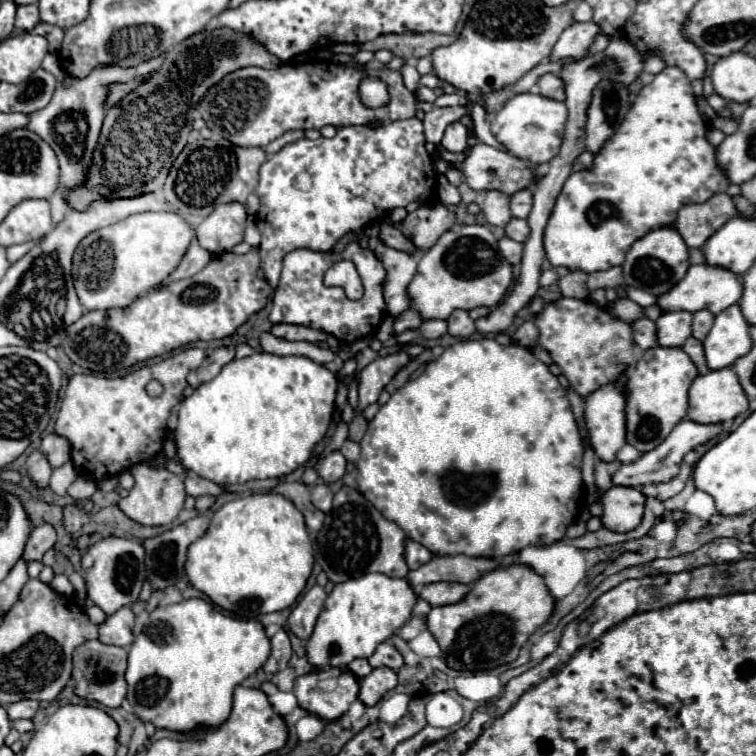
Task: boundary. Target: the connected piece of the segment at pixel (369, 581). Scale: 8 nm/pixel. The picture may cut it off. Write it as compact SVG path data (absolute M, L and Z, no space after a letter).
M366 573L362 577L338 583L324 601L314 633L306 643L308 661L318 669L326 669L348 665L358 657L370 657L382 641L394 635L410 619L416 601L418 595L408 579Z

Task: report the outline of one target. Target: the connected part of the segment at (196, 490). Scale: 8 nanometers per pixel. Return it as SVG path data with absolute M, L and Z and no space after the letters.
M188 475L184 479L184 487L186 487L186 493L192 495L192 497L200 497L200 495L222 495L222 487L208 481L208 479L202 479L198 475Z

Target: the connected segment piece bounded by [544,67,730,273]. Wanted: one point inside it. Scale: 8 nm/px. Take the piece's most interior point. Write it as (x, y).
(659, 159)

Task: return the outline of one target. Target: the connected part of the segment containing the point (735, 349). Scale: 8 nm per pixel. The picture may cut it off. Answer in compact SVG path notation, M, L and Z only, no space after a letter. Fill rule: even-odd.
M734 303L716 315L714 325L704 339L704 353L710 369L730 367L742 353L752 349L750 323L744 319L740 305Z

